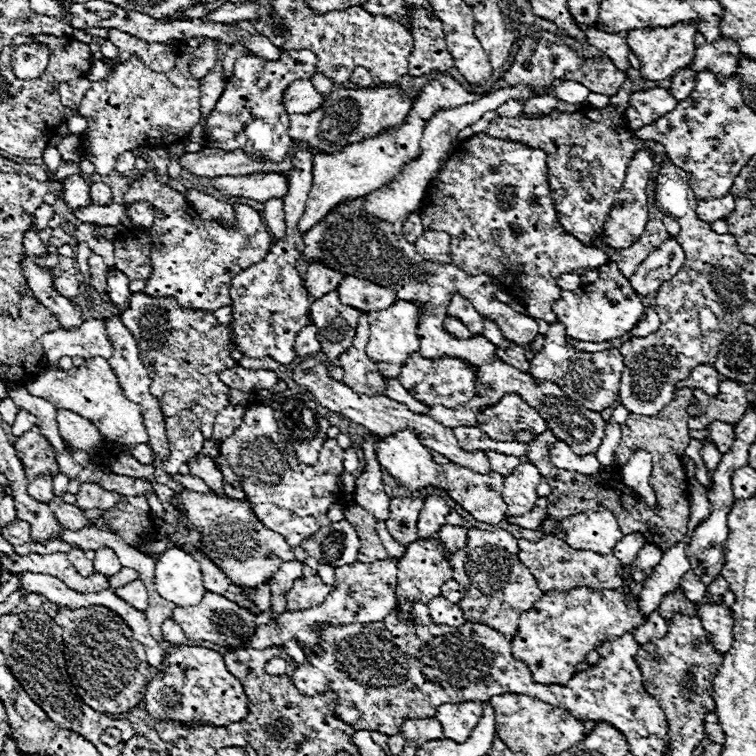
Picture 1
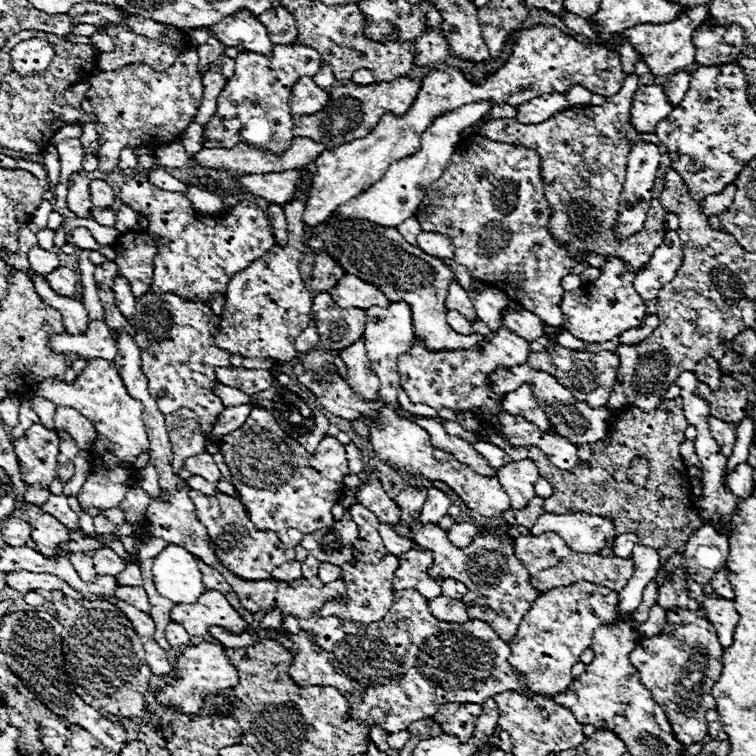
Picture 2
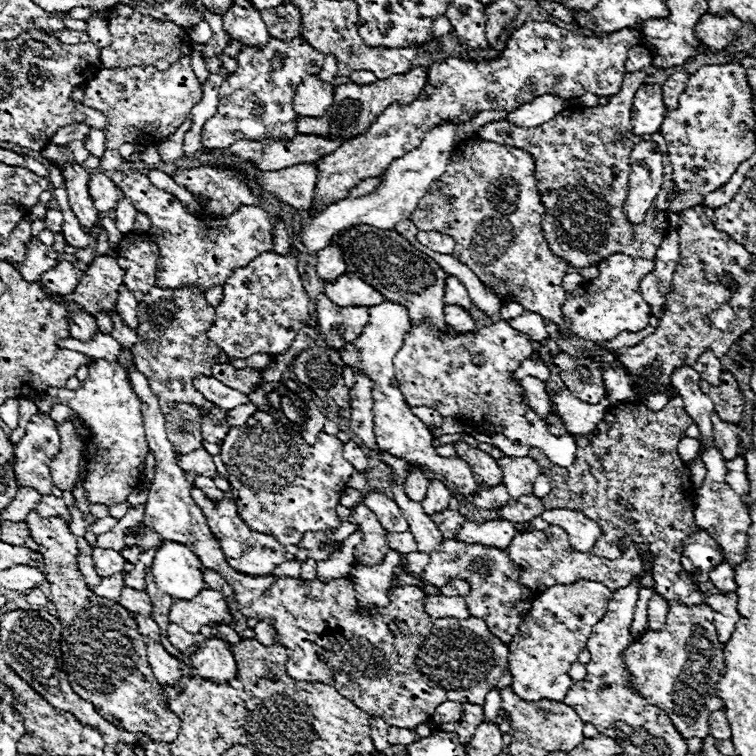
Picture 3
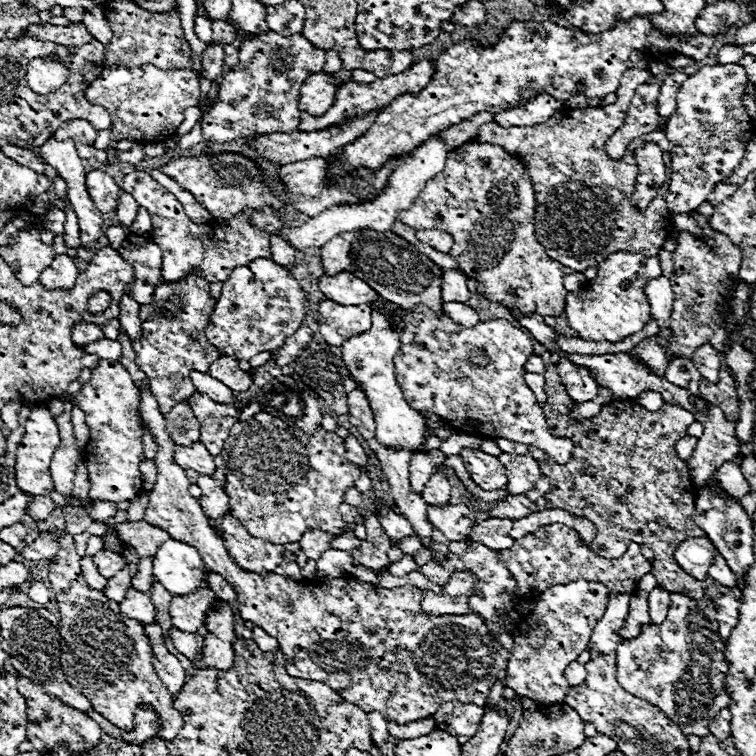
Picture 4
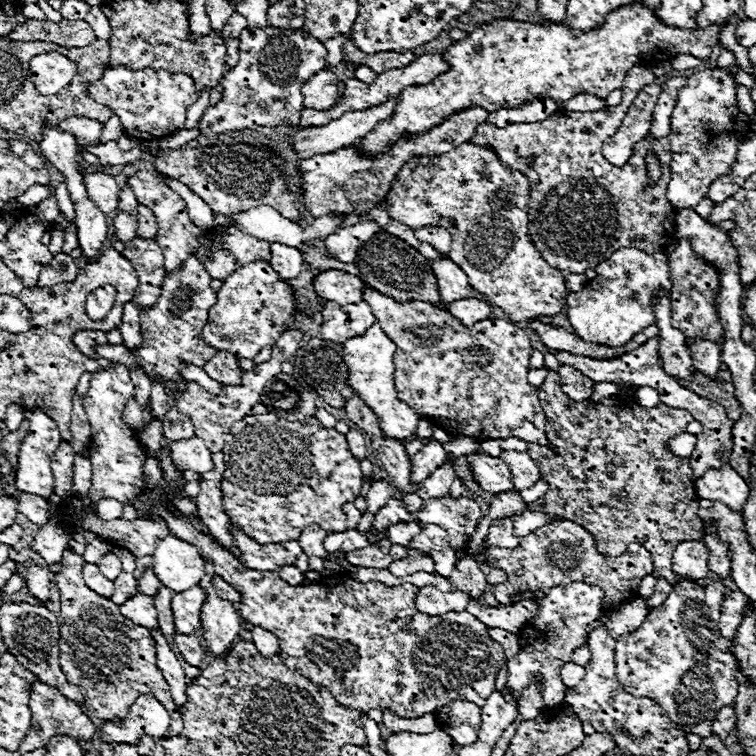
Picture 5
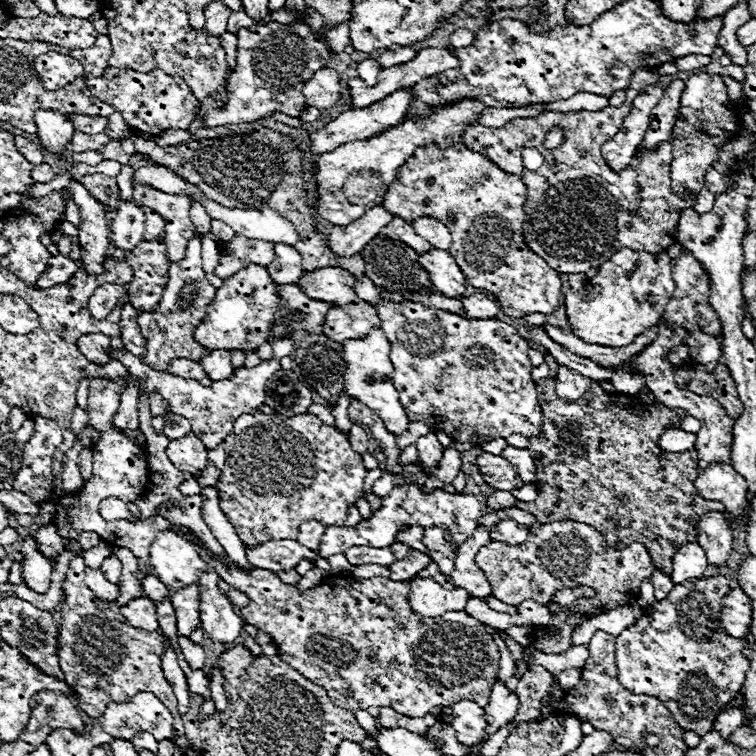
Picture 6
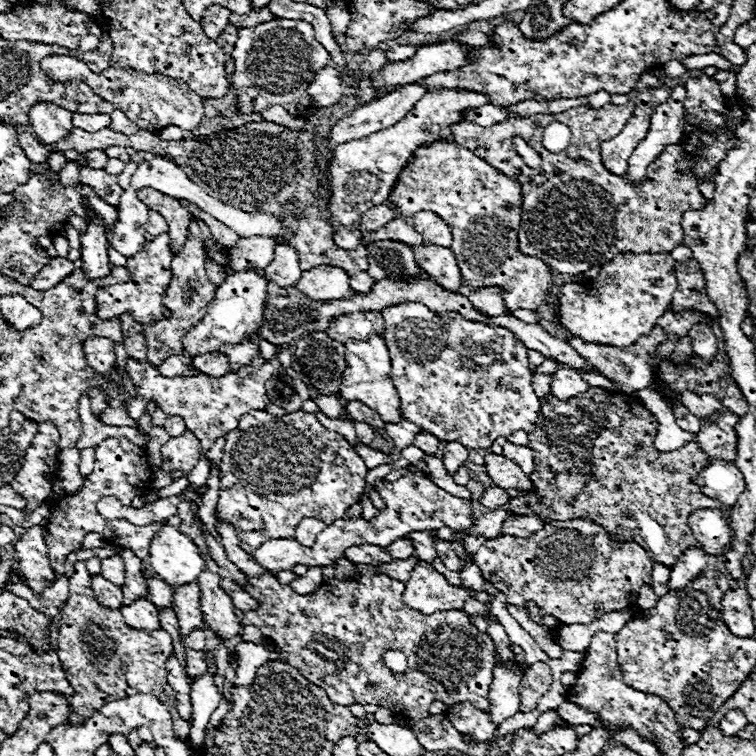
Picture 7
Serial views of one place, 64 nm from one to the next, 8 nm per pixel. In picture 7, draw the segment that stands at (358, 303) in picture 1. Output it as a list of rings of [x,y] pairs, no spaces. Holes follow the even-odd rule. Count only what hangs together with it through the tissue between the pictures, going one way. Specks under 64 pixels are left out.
[[[318,266],[318,268],[306,270],[300,276],[296,288],[304,296],[310,296],[312,300],[338,300],[352,294],[348,280],[350,278],[346,276],[346,272],[342,272],[342,268]]]

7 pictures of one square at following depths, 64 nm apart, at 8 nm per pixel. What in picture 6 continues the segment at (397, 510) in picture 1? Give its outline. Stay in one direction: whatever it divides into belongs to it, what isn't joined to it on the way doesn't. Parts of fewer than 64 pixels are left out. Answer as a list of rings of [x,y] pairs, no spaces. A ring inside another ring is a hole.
[[[430,432],[430,434],[422,436],[422,438],[418,438],[414,444],[418,446],[418,452],[420,452],[420,462],[424,464],[424,472],[426,472],[432,464],[440,462],[444,448],[442,448],[442,444],[438,442],[436,434],[432,434],[432,432]]]

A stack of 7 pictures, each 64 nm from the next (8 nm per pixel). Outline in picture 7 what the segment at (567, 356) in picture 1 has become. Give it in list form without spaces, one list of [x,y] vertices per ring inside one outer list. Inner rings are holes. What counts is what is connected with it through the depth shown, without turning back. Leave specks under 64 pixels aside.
[[[560,368],[556,374],[552,374],[550,380],[552,396],[558,400],[568,400],[580,392],[586,392],[590,386],[582,380],[582,376],[572,368]]]

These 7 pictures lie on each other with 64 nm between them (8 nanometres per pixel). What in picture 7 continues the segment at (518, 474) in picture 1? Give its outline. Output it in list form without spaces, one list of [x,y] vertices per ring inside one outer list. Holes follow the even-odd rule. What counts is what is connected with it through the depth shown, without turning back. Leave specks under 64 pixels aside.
[[[504,442],[504,452],[502,456],[514,460],[528,476],[534,472],[534,450],[528,446],[518,446],[512,442]]]

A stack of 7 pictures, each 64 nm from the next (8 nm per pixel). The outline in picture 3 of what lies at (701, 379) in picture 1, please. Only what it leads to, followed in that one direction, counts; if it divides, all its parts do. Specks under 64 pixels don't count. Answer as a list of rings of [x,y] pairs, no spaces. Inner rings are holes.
[[[706,350],[702,352],[702,356],[698,356],[698,360],[694,362],[692,366],[702,380],[710,382],[712,386],[718,386],[720,384],[720,374],[722,374],[722,364],[720,360],[714,356],[712,350]]]

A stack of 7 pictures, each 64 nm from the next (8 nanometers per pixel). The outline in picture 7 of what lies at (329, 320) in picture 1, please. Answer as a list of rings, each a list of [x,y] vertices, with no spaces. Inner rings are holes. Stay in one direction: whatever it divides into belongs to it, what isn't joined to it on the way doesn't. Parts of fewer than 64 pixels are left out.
[[[352,312],[346,316],[338,316],[330,322],[330,328],[326,328],[326,334],[346,344],[348,340],[368,340],[370,334],[382,334],[384,332],[384,318],[378,312]]]

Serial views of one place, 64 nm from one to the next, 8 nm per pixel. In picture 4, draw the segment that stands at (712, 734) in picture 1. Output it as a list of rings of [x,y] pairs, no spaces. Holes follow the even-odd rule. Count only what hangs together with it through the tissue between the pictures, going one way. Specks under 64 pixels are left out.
[[[722,708],[718,716],[714,716],[714,720],[710,722],[710,732],[718,736],[718,740],[726,740],[730,736],[730,718],[732,718],[730,710]]]

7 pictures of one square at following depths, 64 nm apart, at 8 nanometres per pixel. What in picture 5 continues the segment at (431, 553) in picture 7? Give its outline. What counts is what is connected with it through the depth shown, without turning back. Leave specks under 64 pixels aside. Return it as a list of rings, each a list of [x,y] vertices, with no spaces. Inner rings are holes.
[[[396,524],[394,528],[390,528],[388,536],[390,536],[392,544],[408,546],[420,532],[422,532],[422,528],[418,524]]]

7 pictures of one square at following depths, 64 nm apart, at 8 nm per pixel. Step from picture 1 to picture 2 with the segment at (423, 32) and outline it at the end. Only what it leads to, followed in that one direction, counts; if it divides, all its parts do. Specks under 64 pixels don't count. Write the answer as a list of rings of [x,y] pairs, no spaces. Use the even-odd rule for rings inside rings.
[[[428,28],[426,34],[420,36],[416,44],[416,58],[414,64],[418,66],[436,66],[442,64],[448,56],[448,44],[442,36],[442,30]]]

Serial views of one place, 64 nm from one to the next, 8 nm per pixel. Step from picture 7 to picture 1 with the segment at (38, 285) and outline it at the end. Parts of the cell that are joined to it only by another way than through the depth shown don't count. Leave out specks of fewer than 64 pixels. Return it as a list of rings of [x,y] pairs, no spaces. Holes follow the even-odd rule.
[[[58,272],[54,278],[54,288],[58,294],[66,296],[66,298],[76,298],[80,294],[80,286],[78,286],[78,280],[74,274],[70,272]]]

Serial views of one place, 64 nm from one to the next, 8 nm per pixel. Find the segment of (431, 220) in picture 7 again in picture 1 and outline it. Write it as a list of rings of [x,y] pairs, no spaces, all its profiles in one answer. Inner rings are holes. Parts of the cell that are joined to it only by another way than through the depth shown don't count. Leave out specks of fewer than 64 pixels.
[[[426,230],[422,232],[422,236],[418,236],[416,240],[416,250],[432,262],[444,262],[448,264],[450,258],[450,236],[446,232],[434,232],[434,230]]]

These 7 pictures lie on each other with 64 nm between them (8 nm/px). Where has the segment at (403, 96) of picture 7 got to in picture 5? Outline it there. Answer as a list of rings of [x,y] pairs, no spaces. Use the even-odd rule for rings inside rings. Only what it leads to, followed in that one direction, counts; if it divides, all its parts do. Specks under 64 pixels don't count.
[[[398,96],[390,98],[388,102],[384,104],[378,104],[374,108],[368,108],[368,110],[356,110],[356,112],[346,112],[342,114],[338,120],[332,120],[324,126],[318,126],[318,128],[308,128],[308,130],[300,130],[296,134],[292,134],[292,146],[296,150],[296,154],[300,158],[310,158],[314,154],[328,154],[328,152],[334,152],[338,148],[344,148],[344,146],[350,146],[350,144],[356,144],[358,140],[362,140],[368,132],[374,130],[374,126],[382,120],[388,120],[394,110],[396,110],[396,102],[398,102]]]

